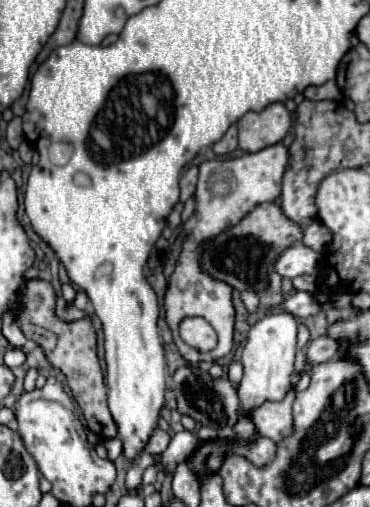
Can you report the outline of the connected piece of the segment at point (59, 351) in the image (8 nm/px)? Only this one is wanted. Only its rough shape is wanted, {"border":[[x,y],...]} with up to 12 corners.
{"border":[[26,281],[16,323],[66,375],[88,427],[116,437],[96,331],[58,319],[54,287]]}

